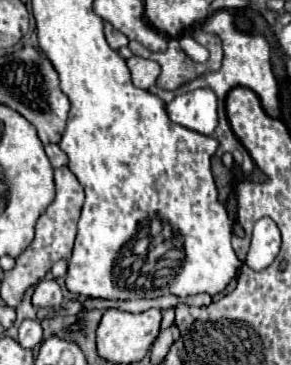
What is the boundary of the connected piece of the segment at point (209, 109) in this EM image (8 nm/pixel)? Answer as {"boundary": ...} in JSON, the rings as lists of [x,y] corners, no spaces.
{"boundary":[[[208,88],[176,96],[170,104],[166,104],[166,112],[172,122],[200,134],[212,134],[218,124],[216,96]]]}

